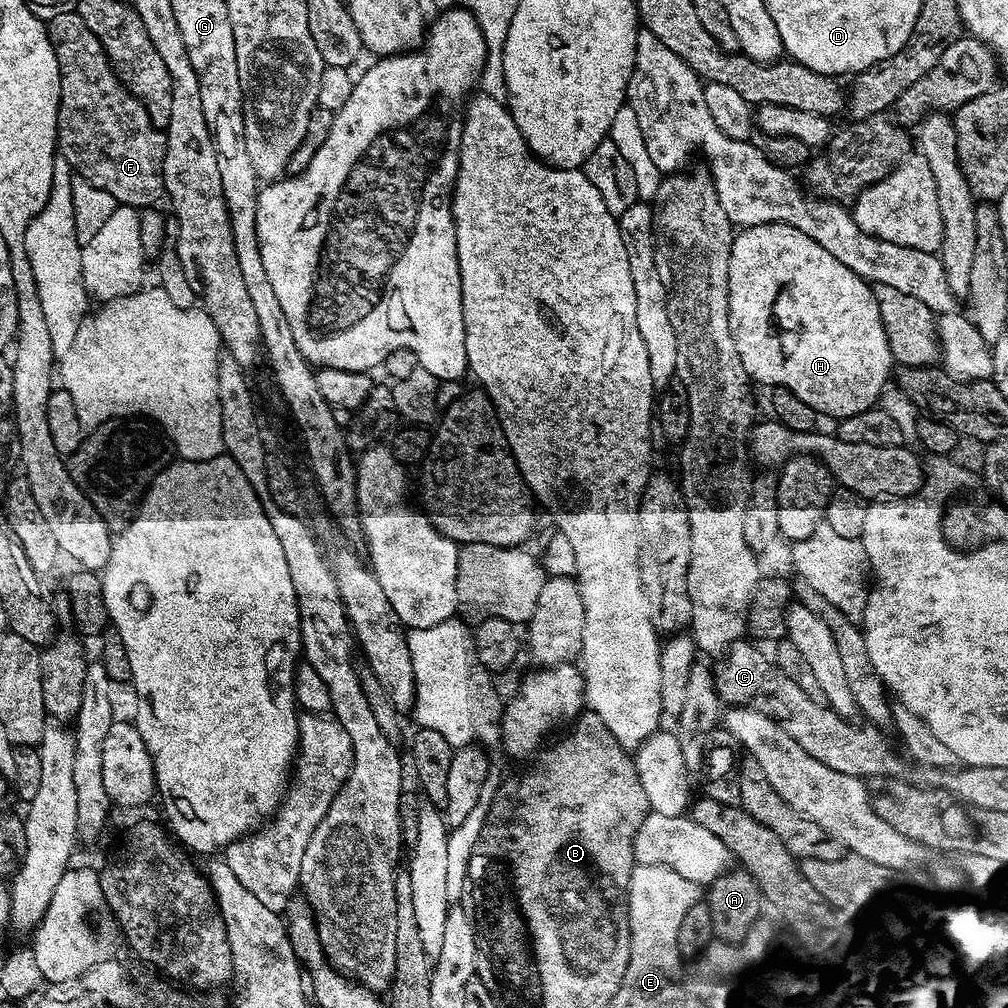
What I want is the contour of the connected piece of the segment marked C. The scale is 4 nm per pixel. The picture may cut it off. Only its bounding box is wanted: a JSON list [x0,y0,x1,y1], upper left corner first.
[713,640,840,741]

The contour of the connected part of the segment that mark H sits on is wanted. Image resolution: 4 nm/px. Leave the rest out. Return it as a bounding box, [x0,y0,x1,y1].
[728,224,894,421]

